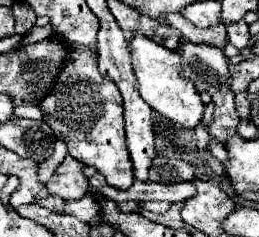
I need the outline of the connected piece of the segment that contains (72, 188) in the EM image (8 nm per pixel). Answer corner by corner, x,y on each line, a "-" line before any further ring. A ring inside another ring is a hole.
69,154
55,170
55,174
47,180
49,194
57,194
59,198
83,198
87,188
89,184
83,176
83,164
73,160

